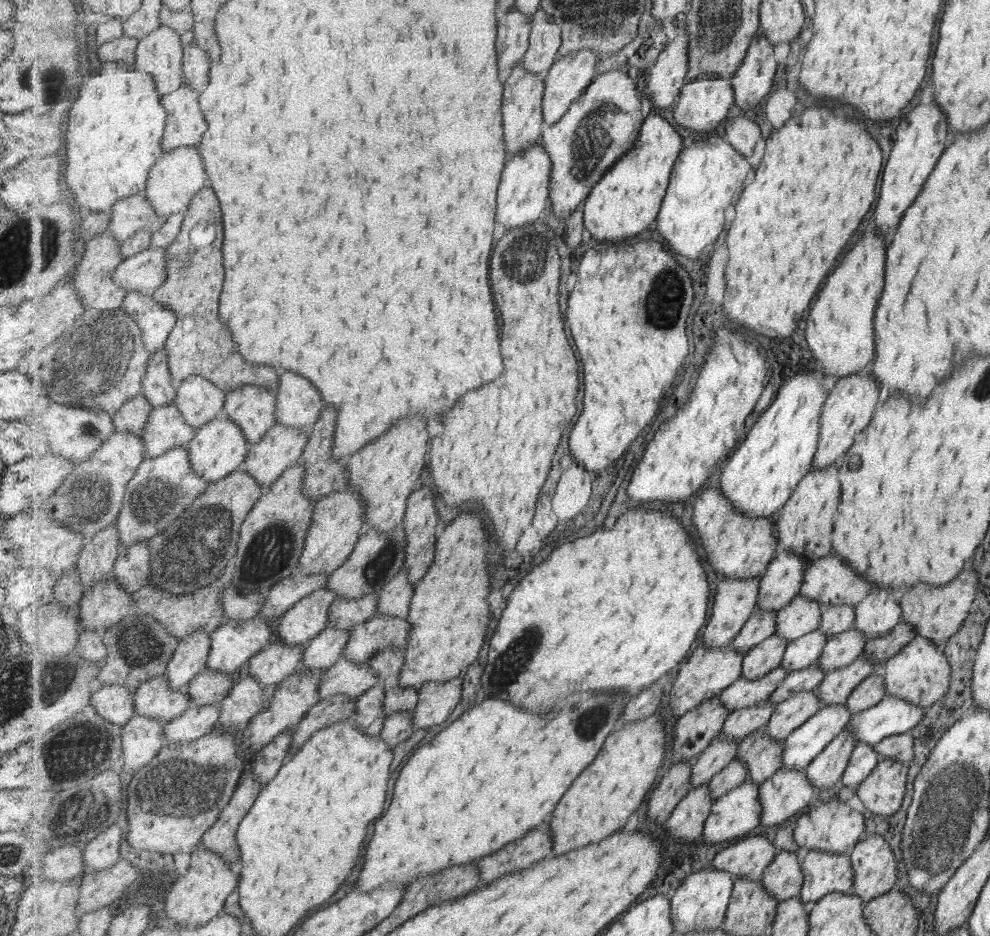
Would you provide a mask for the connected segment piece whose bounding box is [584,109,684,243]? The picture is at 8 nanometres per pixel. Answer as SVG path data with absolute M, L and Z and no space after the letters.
M651 109L644 120L642 130L634 147L619 162L607 171L607 174L593 187L587 200L584 202L584 223L587 233L593 232L595 238L599 240L609 240L609 242L625 242L635 238L637 234L645 232L655 220L658 220L660 210L666 197L674 166L679 156L682 154L683 138L677 132L677 128L665 120L661 114L654 113Z

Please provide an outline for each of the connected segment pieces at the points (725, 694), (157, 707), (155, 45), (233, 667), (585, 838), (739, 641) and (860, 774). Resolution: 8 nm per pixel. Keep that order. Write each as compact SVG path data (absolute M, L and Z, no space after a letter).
M780 666L757 680L749 680L742 676L722 692L720 699L727 708L730 708L731 712L753 706L758 702L768 700L772 692L775 692L777 687L787 678L787 675L789 675L788 670Z
M167 672L139 685L134 699L137 714L159 719L163 723L179 718L192 706L190 694L185 689L176 691Z
M161 25L140 40L135 69L151 73L162 96L171 94L185 84L184 47L177 30Z
M259 616L246 621L231 619L211 635L208 666L219 672L235 673L239 666L269 646L271 628Z
M659 710L645 720L634 720L609 735L598 758L578 776L548 821L553 838L553 856L567 854L609 838L622 830L631 814L641 808L657 772L665 764L667 732Z
M757 609L745 623L742 631L736 635L732 643L735 649L746 655L751 648L761 645L763 641L767 641L767 638L776 634L777 613L777 610Z
M859 743L850 758L847 770L842 776L841 784L857 788L872 771L878 762L883 760L873 744Z

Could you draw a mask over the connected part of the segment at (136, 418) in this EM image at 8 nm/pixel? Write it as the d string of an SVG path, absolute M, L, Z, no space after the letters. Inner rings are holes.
M142 395L127 401L125 407L114 414L114 426L119 432L133 432L143 437L153 409L152 404Z

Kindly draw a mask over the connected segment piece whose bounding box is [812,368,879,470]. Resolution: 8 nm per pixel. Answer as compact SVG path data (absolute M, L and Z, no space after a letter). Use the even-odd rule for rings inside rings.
M870 368L861 374L850 375L838 380L829 393L827 404L822 410L822 435L818 444L818 451L814 456L812 470L825 468L838 461L842 461L850 448L869 427L871 416L879 394L879 382L875 381Z

